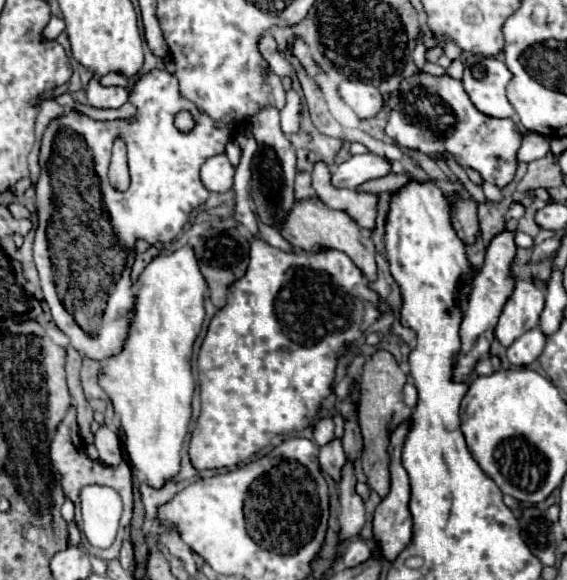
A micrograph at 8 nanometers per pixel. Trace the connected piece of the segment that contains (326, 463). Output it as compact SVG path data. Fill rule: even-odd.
M332 439L326 447L322 447L320 455L318 455L318 463L320 463L320 469L324 473L328 473L332 477L332 481L338 485L342 467L346 463L346 453L342 449L342 441L340 439Z

